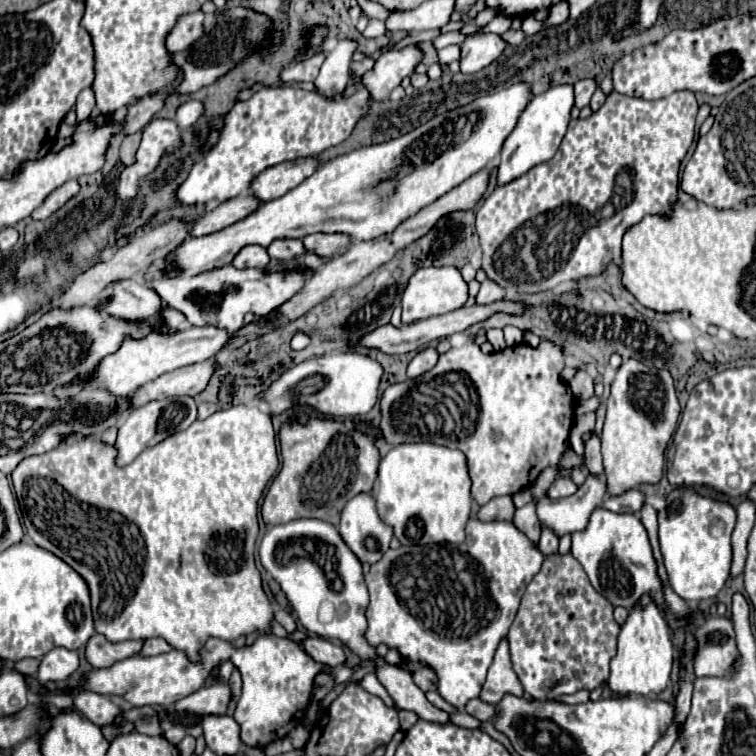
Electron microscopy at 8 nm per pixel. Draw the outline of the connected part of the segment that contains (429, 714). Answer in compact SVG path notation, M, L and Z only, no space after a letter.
M375 659L375 667L377 667L377 677L381 685L393 697L397 707L413 711L421 719L431 723L439 723L439 725L449 723L449 713L437 709L427 701L425 693L413 683L413 677L407 669L397 665L387 665L383 659Z

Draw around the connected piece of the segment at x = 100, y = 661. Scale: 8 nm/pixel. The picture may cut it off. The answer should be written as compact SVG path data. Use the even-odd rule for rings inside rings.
M95 633L85 647L85 657L87 661L91 661L91 665L95 669L101 667L109 667L121 659L133 657L139 649L141 649L143 641L123 641L123 643L111 643L107 641L103 635Z

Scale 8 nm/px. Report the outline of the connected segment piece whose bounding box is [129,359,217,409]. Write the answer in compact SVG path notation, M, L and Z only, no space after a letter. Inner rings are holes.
M207 359L201 363L179 367L171 373L165 373L157 379L137 387L137 391L133 391L133 395L129 397L129 409L137 409L153 399L167 399L173 395L191 395L193 397L207 387L215 367L217 367L217 361Z

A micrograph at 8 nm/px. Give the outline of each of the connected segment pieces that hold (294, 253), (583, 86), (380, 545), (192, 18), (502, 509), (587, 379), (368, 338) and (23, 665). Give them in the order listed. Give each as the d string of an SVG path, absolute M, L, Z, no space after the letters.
M277 239L277 243L267 247L267 253L271 261L291 261L305 255L305 245L301 239Z
M583 79L575 83L575 107L583 109L585 105L589 105L589 99L593 95L593 91L597 89L597 85L593 83L593 79Z
M357 495L351 499L339 523L339 533L361 563L375 563L389 549L393 529L381 521L373 495Z
M195 11L193 15L183 15L177 21L177 27L169 33L169 39L167 39L169 51L171 53L185 51L197 39L201 39L201 35L203 35L203 19L205 19L203 11Z
M495 497L479 509L477 517L481 521L511 521L513 513L515 513L515 505L511 497Z
M579 369L577 375L569 381L569 385L577 399L589 399L593 395L593 379L585 369Z
M503 299L503 301L495 301L495 303L489 303L489 305L473 305L473 307L461 307L457 311L451 311L449 315L441 315L441 317L433 317L433 319L423 319L423 321L417 321L417 323L411 323L411 325L405 325L401 329L393 327L393 325L385 325L385 327L379 327L375 329L373 333L365 335L361 339L363 345L367 347L375 347L375 349L381 349L383 353L393 353L393 355L401 355L401 353L409 353L409 351L415 351L419 349L421 345L427 345L431 341L439 341L439 339L445 339L457 331L465 331L469 329L471 325L475 323L481 323L485 319L489 319L491 315L495 313L507 313L507 315L523 315L527 309L527 303L523 301L509 301L509 299Z
M21 659L17 663L13 663L13 669L19 671L21 675L35 675L37 673L37 659Z

